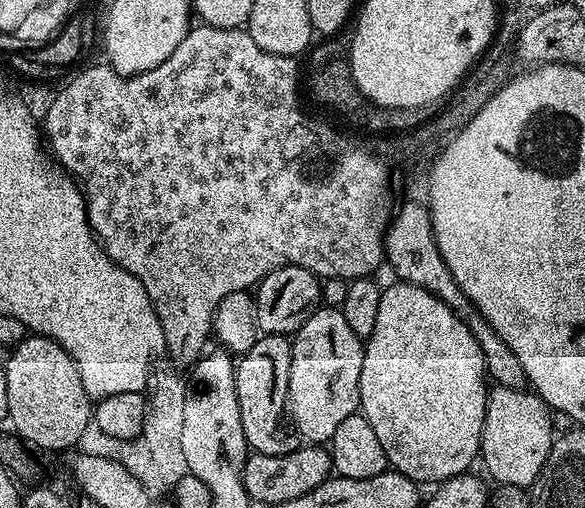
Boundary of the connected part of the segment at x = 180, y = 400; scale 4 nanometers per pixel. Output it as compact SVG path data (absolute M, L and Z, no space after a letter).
M164 374L153 381L154 388L147 395L145 420L137 439L111 438L96 426L92 418L78 439L78 452L110 457L120 462L134 478L153 492L172 490L181 478L189 475L188 462L185 461L184 446L181 445L181 431L184 428L184 402L188 391L187 381L174 374Z

